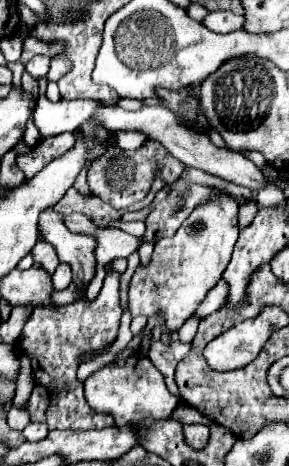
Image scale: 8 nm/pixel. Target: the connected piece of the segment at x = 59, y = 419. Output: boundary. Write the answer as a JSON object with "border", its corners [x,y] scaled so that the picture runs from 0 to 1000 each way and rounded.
{"border":[[[374,584],[360,597],[360,614],[325,648],[270,644],[270,648],[249,648],[228,657],[118,661],[104,687],[83,695],[83,708],[69,717],[69,747],[83,747],[83,755],[104,764],[104,773],[118,773],[111,781],[118,781],[118,824],[125,828],[90,867],[111,906],[152,906],[152,910],[166,910],[166,923],[346,923],[346,918],[394,914],[388,893],[360,893],[360,884],[332,884],[325,876],[311,876],[311,867],[291,854],[291,833],[284,833],[291,824],[270,815],[263,794],[284,781],[284,773],[277,773],[284,760],[325,760],[325,755],[381,742],[401,730],[408,704],[415,704],[415,678],[422,678],[408,618],[415,618],[415,588]]]}

